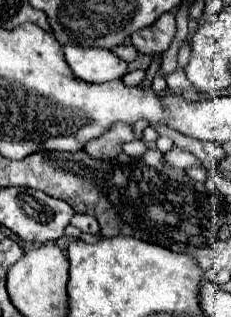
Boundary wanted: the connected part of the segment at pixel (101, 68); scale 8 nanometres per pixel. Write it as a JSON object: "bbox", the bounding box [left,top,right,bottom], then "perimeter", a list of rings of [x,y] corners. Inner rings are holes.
{"bbox":[63,46,127,82],"perimeter":[[[63,46],[63,52],[73,74],[85,82],[109,82],[123,78],[127,72],[127,62],[111,50]]]}

